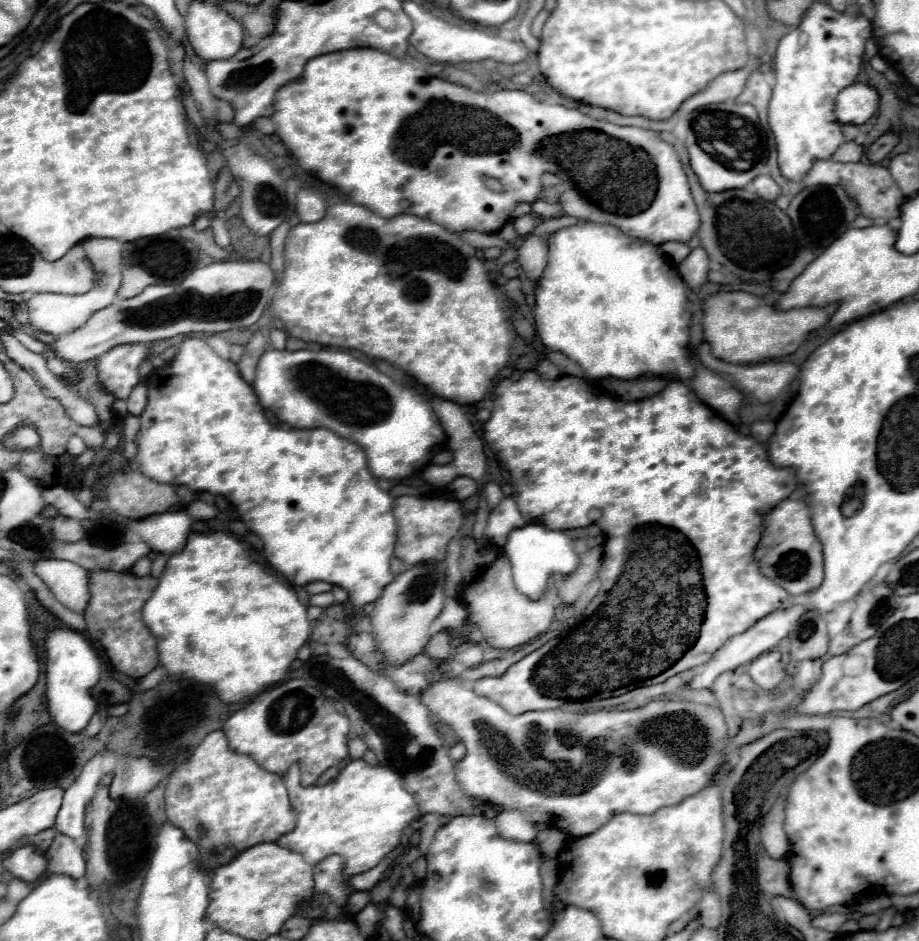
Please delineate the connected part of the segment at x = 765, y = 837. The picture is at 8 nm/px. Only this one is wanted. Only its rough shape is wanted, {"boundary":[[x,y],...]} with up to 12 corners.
{"boundary":[[784,804],[764,816],[762,846],[770,858],[786,858]]}

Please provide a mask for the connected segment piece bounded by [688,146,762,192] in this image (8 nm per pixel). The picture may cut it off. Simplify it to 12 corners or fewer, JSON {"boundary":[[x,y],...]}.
{"boundary":[[690,146],[690,166],[706,192],[744,188],[762,172],[740,172]]}

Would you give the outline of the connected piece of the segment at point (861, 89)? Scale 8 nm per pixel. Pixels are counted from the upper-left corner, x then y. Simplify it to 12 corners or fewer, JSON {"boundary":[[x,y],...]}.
{"boundary":[[854,82],[836,98],[842,124],[864,124],[880,108],[874,86]]}

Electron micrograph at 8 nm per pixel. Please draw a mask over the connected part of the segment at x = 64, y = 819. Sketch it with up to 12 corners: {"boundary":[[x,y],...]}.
{"boundary":[[104,754],[86,762],[64,792],[56,830],[86,840],[86,804],[106,776]]}

